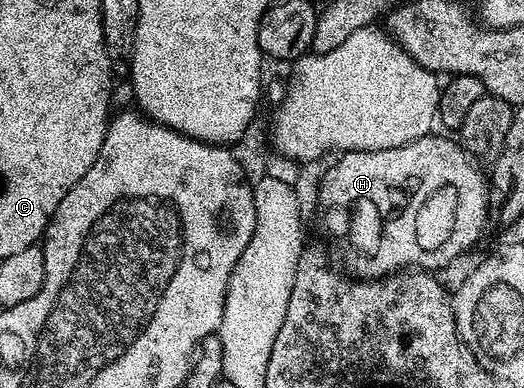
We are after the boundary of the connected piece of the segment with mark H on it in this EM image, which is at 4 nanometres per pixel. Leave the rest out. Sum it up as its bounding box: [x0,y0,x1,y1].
[320,134,490,280]

